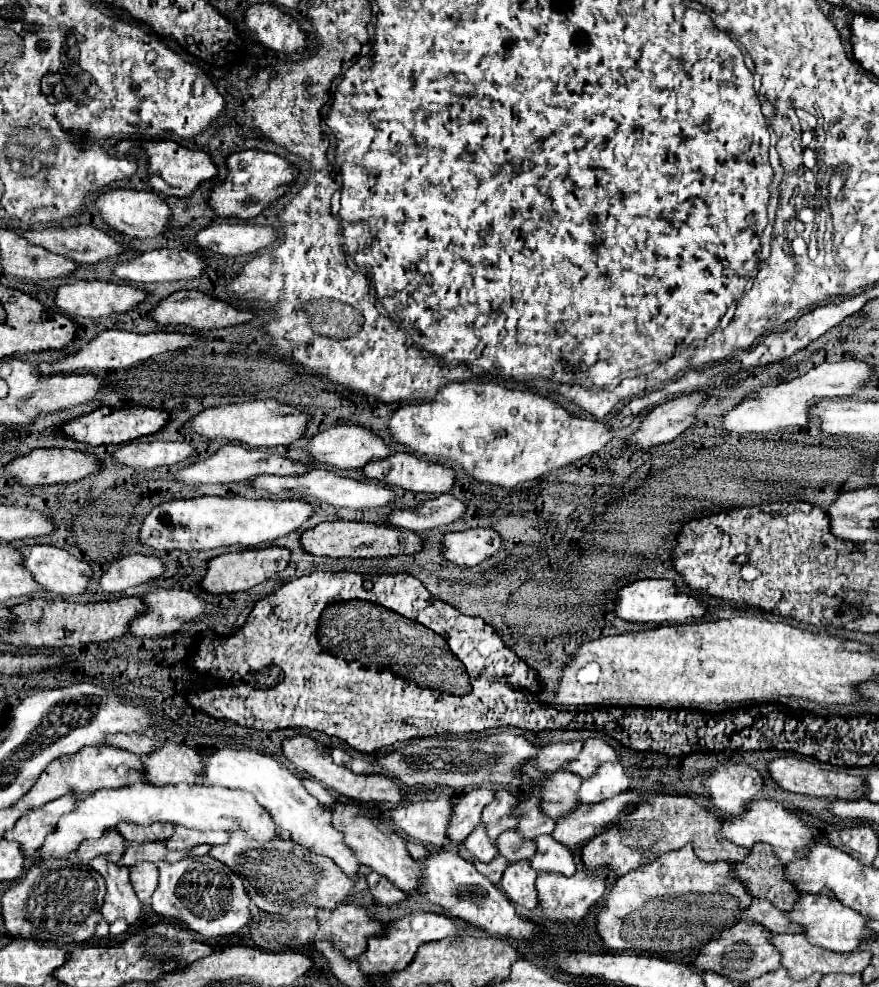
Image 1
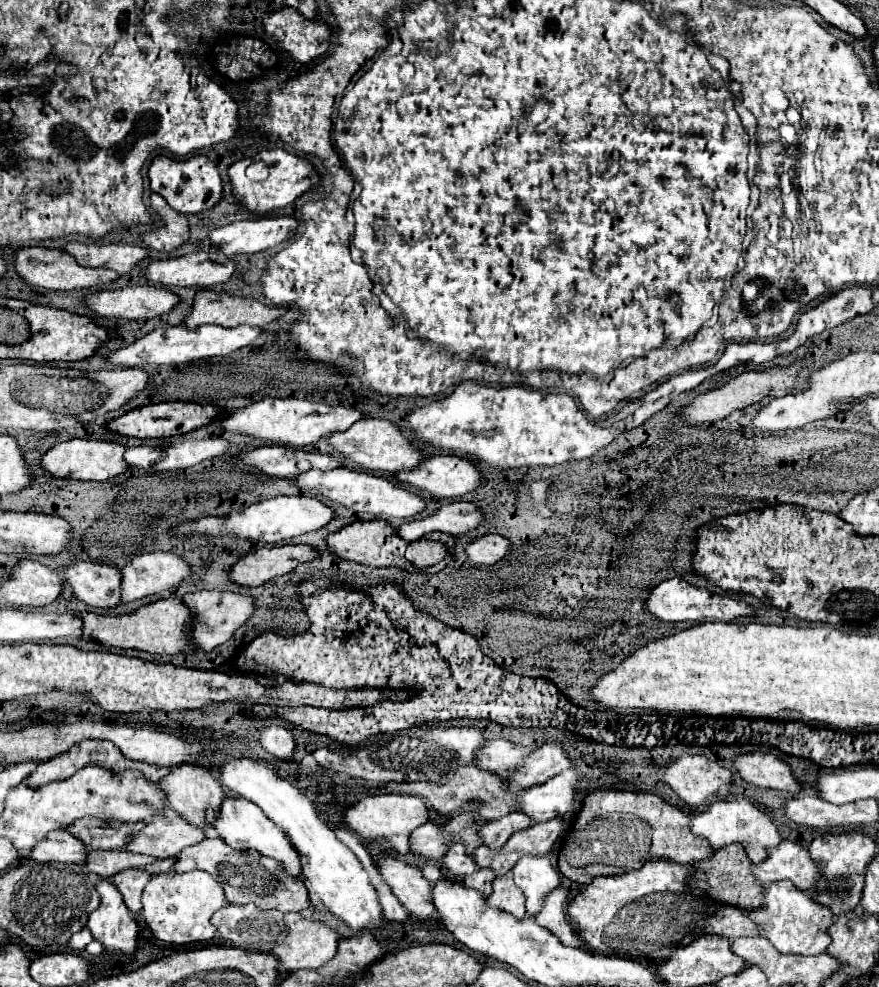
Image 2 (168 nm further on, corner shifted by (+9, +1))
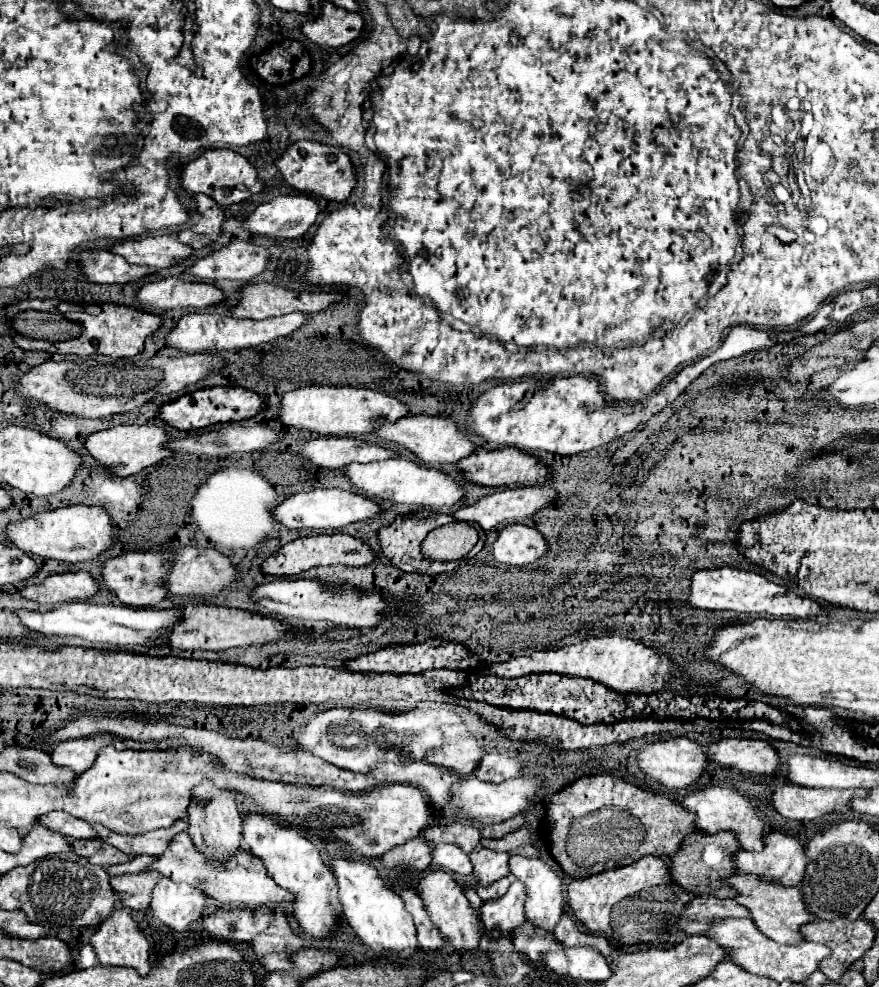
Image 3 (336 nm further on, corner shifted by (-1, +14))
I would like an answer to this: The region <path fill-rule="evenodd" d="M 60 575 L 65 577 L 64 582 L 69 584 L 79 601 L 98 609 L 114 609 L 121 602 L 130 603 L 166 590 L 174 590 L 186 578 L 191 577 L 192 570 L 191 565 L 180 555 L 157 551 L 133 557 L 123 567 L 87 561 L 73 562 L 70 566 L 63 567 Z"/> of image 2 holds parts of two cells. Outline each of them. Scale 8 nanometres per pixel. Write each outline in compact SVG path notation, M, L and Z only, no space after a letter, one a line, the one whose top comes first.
M153 552L138 555L121 567L121 602L174 590L191 577L191 565L176 553Z
M78 561L63 567L60 575L65 577L64 582L72 588L74 596L84 604L98 609L114 609L121 603L122 572L119 566Z

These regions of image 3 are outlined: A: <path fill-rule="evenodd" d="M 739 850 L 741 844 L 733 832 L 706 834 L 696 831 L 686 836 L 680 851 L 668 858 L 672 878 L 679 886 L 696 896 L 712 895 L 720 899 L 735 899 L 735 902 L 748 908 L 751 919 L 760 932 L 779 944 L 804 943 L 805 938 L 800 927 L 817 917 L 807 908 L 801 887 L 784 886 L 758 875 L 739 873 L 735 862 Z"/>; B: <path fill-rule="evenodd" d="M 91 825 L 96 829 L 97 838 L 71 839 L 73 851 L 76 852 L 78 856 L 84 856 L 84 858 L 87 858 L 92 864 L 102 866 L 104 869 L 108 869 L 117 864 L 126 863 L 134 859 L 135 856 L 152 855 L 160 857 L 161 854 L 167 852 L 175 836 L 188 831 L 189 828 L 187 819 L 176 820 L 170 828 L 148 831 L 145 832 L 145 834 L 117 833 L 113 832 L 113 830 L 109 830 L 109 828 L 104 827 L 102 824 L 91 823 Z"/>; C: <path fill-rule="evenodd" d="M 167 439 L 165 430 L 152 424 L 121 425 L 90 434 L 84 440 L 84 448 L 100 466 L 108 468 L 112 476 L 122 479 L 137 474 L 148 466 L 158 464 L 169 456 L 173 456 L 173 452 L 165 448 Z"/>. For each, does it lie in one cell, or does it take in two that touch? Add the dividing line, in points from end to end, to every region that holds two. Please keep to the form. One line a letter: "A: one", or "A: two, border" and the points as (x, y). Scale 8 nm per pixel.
A: two, border (738, 873), (727, 879), (736, 890), (735, 898)
B: two, border (97, 836), (121, 851), (135, 855)
C: one

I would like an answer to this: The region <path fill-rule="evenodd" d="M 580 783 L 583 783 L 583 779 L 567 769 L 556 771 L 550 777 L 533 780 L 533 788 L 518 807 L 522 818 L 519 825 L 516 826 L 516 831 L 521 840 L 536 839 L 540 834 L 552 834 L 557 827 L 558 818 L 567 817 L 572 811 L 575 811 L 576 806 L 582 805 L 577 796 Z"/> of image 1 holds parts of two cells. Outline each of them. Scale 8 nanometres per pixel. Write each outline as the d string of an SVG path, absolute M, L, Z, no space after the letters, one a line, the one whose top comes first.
M567 769L556 771L550 777L533 780L533 786L541 789L540 809L548 818L567 817L576 806L582 805L578 792L580 783L583 783L578 774L571 773Z
M533 786L527 797L521 801L518 811L522 814L516 831L521 840L536 839L540 834L552 834L557 827L554 818L548 818L540 809L540 793L538 786Z

